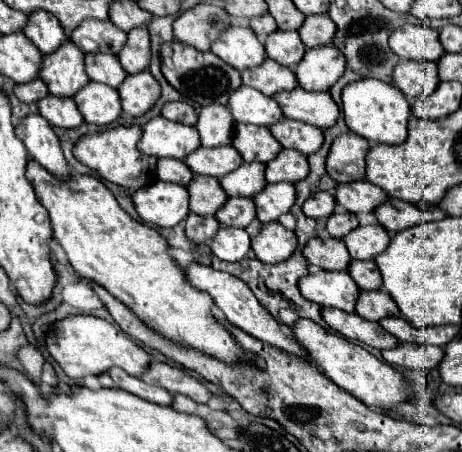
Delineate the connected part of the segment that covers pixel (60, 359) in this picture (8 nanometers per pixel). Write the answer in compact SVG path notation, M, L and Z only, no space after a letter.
M70 316L58 322L54 334L56 334L56 346L46 346L46 350L62 366L62 370L74 380L80 380L90 374L92 376L104 374L112 366L118 366L132 376L142 376L150 366L150 354L140 344L136 344L130 336L126 336L120 328L116 328L114 324L102 318Z

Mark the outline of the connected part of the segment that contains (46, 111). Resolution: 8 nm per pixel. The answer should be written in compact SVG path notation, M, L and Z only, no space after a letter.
M44 96L42 100L36 102L38 106L38 114L44 116L52 126L60 126L60 128L76 128L84 122L80 110L76 108L72 98L64 98L64 96Z

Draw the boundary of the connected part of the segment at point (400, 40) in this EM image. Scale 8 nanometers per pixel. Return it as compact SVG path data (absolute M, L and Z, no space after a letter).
M404 24L392 30L388 44L400 60L430 60L436 62L444 48L438 42L438 30L418 24Z

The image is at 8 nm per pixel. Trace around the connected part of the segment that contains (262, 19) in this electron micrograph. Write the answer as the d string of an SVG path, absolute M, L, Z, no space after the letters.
M262 14L262 16L256 16L256 18L250 18L250 28L256 32L256 36L264 42L264 38L268 34L272 34L274 30L278 30L274 18L270 14Z

